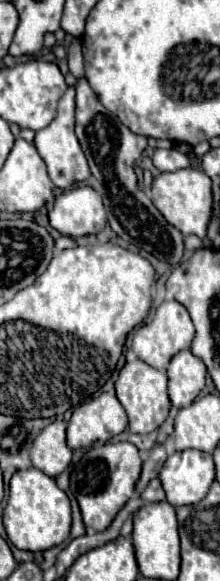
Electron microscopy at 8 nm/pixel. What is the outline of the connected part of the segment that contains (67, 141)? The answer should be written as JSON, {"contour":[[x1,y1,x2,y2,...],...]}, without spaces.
{"contour":[[68,88,66,94,58,100,58,114,52,120,50,126,46,126,44,130,36,132,34,138,34,146,38,150,38,154,42,156,42,160,48,166,48,174,50,180,54,182,54,186,58,188,70,188,76,182,84,182,90,178,90,170,88,170,88,162,86,156,80,148,80,142,74,134,74,88]]}

